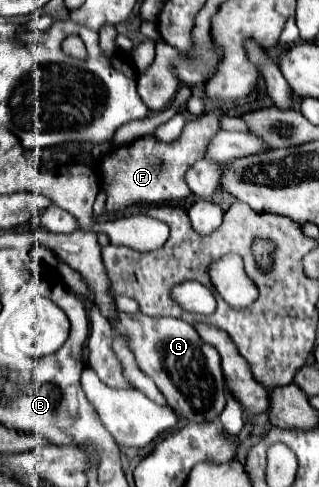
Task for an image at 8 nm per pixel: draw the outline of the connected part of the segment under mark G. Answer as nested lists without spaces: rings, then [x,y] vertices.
[[[141,313],[141,321],[135,321],[133,315],[119,315],[119,321],[113,327],[117,333],[131,339],[131,349],[139,369],[155,381],[159,391],[165,395],[167,405],[175,413],[191,423],[211,423],[221,415],[223,405],[227,403],[221,357],[215,347],[207,345],[199,337],[193,325],[173,317],[151,319]]]

